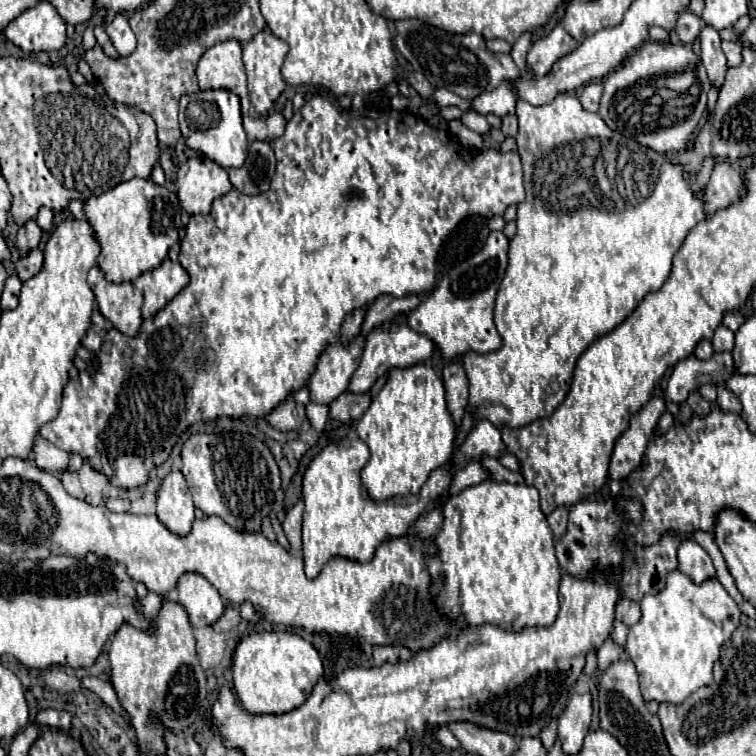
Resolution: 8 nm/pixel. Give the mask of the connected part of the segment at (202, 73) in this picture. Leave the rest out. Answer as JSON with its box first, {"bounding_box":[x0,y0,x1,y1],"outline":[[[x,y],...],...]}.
{"bounding_box":[196,40,252,114],"outline":[[[226,40],[206,50],[198,62],[196,76],[198,76],[200,90],[224,88],[224,90],[232,90],[234,94],[238,94],[242,102],[242,112],[250,114],[252,104],[248,102],[246,72],[242,64],[240,42]]]}

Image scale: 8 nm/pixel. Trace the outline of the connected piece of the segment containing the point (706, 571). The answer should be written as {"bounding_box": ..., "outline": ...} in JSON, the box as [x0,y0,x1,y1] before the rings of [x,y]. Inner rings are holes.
{"bounding_box":[678,538,716,584],"outline":[[[682,538],[678,546],[678,570],[690,576],[696,584],[716,574],[708,552],[700,544],[696,544],[692,538]]]}

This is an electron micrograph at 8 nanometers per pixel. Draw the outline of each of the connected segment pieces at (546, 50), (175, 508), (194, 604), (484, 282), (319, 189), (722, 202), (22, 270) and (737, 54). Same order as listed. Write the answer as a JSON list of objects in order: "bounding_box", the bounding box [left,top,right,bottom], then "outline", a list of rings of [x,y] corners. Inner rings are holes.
[{"bounding_box":[528,24,578,78],"outline":[[[558,24],[546,38],[540,38],[532,44],[528,52],[528,66],[540,78],[552,68],[552,64],[558,58],[566,56],[576,46],[578,42],[572,36],[568,36],[568,32]]]},{"bounding_box":[156,470,194,534],"outline":[[[180,470],[170,472],[158,490],[156,514],[160,522],[174,534],[188,534],[194,520],[194,504],[186,480]]]},{"bounding_box":[176,572,226,628],"outline":[[[196,572],[182,574],[176,590],[178,590],[178,602],[186,608],[190,624],[194,628],[214,624],[226,608],[218,590],[204,576]]]},{"bounding_box":[408,232,510,358],"outline":[[[490,232],[484,248],[452,268],[450,274],[436,284],[432,294],[408,314],[408,326],[434,340],[444,358],[454,358],[468,350],[494,352],[502,346],[494,324],[494,302],[508,268],[508,246],[510,240],[504,232]]]},{"bounding_box":[40,94,524,488],"outline":[[[314,94],[288,120],[286,132],[280,138],[272,140],[270,144],[278,160],[272,188],[258,196],[246,196],[246,194],[240,194],[236,188],[232,188],[226,196],[216,198],[212,212],[208,216],[190,216],[186,238],[182,240],[182,248],[178,256],[180,264],[190,274],[190,284],[172,302],[168,302],[168,306],[162,312],[144,320],[142,332],[138,336],[128,338],[126,334],[120,334],[120,330],[112,328],[106,334],[102,350],[98,354],[98,362],[100,362],[98,372],[96,374],[80,372],[76,380],[68,380],[62,392],[62,406],[60,406],[58,416],[40,428],[42,438],[50,440],[52,444],[56,444],[58,448],[70,454],[72,452],[82,454],[90,462],[92,468],[108,474],[112,484],[120,488],[136,488],[136,486],[146,484],[150,470],[160,466],[170,456],[172,446],[176,444],[180,434],[194,422],[216,420],[218,416],[230,416],[230,418],[268,416],[272,408],[276,408],[282,400],[288,398],[288,392],[306,386],[306,380],[312,374],[318,356],[324,352],[324,346],[340,340],[340,326],[346,314],[350,314],[354,308],[364,308],[372,304],[382,294],[402,298],[402,296],[422,294],[422,292],[432,290],[436,282],[436,261],[442,240],[458,226],[462,218],[472,216],[472,214],[480,214],[486,218],[502,216],[508,206],[520,204],[524,200],[522,164],[520,164],[520,156],[516,150],[500,152],[500,150],[488,148],[482,152],[470,152],[460,142],[456,142],[452,136],[448,138],[446,130],[434,128],[422,116],[416,116],[406,110],[398,112],[392,108],[382,108],[382,110],[376,110],[376,114],[368,116],[366,112],[338,110],[330,100],[326,100],[320,94]],[[214,226],[218,226],[216,234],[212,234]],[[196,316],[204,318],[204,324],[200,324],[198,328],[202,330],[206,338],[202,346],[194,346],[194,338],[190,340],[190,336],[186,336],[184,340],[178,338],[178,328],[182,324],[190,324],[190,320]]]},{"bounding_box":[704,162,744,214],"outline":[[[716,162],[712,176],[706,184],[704,190],[704,210],[706,214],[712,214],[720,208],[730,206],[732,202],[736,202],[744,192],[744,180],[742,176],[732,168],[730,162]]]},{"bounding_box":[16,248,44,280],"outline":[[[40,248],[30,250],[26,256],[22,256],[22,258],[16,262],[16,274],[18,274],[20,280],[28,280],[28,278],[32,278],[34,274],[40,272],[42,264],[44,264],[44,254],[42,254],[42,250],[40,250]]]},{"bounding_box":[722,42,742,66],"outline":[[[722,42],[722,50],[726,54],[728,66],[738,66],[742,62],[742,46],[736,42]]]}]

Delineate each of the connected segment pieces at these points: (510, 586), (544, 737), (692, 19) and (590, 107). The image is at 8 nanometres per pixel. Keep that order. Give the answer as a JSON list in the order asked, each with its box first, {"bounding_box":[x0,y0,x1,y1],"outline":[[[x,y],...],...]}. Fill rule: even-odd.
[{"bounding_box":[428,480,562,630],"outline":[[[486,480],[482,484],[476,484],[476,486],[462,490],[458,496],[452,496],[444,504],[442,510],[444,510],[444,526],[442,526],[440,534],[436,536],[436,544],[438,544],[440,552],[438,552],[438,556],[428,558],[428,570],[432,574],[432,594],[436,596],[438,610],[444,612],[450,618],[464,614],[468,626],[482,626],[484,622],[490,622],[490,624],[496,624],[496,626],[508,628],[508,630],[520,630],[524,626],[550,626],[556,620],[556,614],[558,614],[558,586],[560,586],[562,572],[560,572],[560,566],[558,566],[558,560],[556,560],[556,554],[554,554],[552,530],[548,526],[544,512],[540,510],[538,490],[534,486],[526,486],[526,484],[508,484],[508,482]]]},{"bounding_box":[540,718,558,748],"outline":[[[554,718],[554,720],[540,732],[540,740],[542,740],[542,744],[544,744],[546,748],[552,748],[556,736],[558,736],[558,730],[556,730],[556,718]]]},{"bounding_box":[676,10,702,42],"outline":[[[684,10],[680,16],[678,16],[678,24],[676,24],[676,34],[682,42],[694,42],[700,34],[700,26],[702,26],[702,20],[696,18],[690,10]]]},{"bounding_box":[580,82,604,112],"outline":[[[590,82],[590,84],[582,90],[582,94],[580,94],[580,102],[582,102],[582,106],[584,106],[588,112],[596,112],[598,106],[600,106],[602,92],[604,92],[602,82]]]}]

